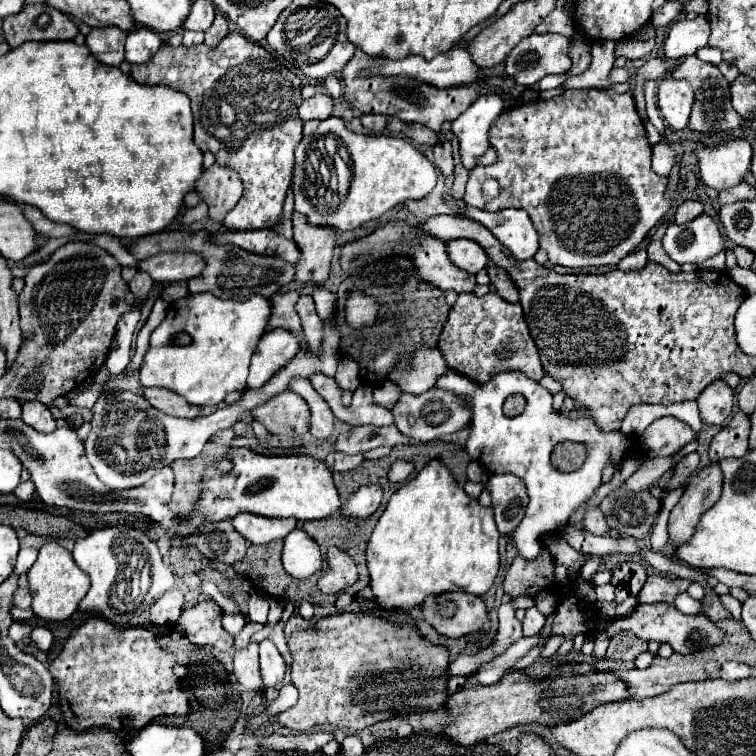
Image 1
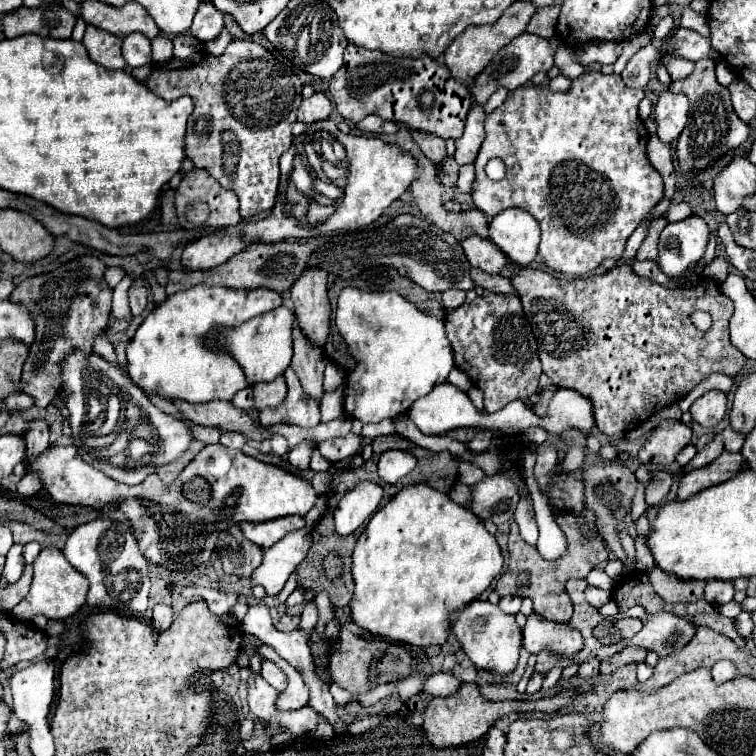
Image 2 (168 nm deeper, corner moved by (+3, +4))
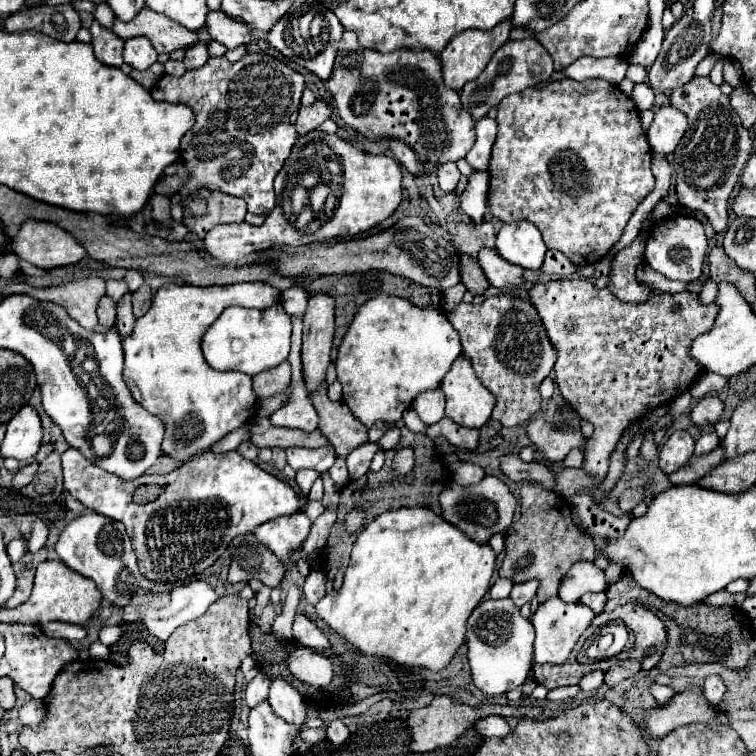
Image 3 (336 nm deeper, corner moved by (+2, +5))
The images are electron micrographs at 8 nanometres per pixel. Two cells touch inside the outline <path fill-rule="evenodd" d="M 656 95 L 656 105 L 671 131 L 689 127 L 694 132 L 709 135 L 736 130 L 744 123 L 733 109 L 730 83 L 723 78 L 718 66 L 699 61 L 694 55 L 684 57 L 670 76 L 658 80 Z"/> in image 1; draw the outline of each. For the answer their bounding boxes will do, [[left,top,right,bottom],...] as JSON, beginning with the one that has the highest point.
[[671,55,744,134],[657,76,694,131]]

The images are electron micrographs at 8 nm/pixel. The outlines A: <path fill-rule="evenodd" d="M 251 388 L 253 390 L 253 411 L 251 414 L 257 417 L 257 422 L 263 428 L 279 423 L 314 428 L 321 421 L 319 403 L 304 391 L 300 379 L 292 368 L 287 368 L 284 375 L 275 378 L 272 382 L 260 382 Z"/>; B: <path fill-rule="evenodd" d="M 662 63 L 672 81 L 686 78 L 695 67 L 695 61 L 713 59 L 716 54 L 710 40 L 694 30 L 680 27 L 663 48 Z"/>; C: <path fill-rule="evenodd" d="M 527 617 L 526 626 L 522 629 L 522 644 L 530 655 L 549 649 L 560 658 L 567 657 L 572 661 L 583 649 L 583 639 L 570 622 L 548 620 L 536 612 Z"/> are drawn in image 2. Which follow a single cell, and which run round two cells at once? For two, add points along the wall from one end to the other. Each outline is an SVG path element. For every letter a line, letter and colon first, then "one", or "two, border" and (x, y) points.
A: two, border (283, 375), (282, 377), (287, 389), (284, 400), (278, 406), (263, 409), (257, 416)
B: two, border (664, 54), (673, 53), (676, 56), (694, 61)
C: one

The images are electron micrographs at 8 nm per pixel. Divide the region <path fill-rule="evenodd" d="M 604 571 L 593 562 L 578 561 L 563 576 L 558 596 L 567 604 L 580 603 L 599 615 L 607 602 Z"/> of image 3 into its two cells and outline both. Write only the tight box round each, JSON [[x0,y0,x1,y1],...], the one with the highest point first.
[[558,561,608,604],[580,591,607,615]]

